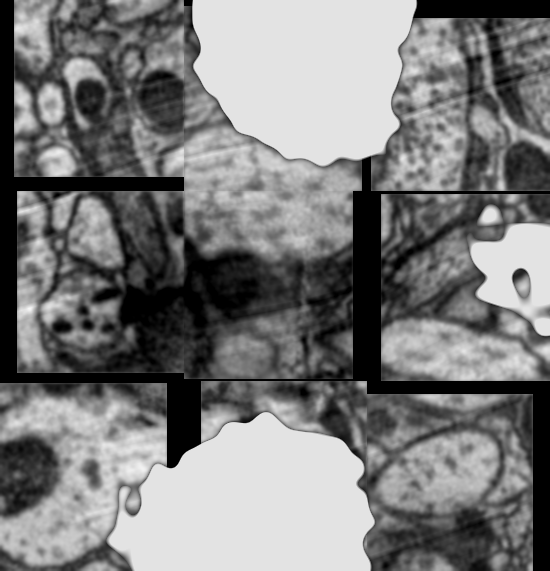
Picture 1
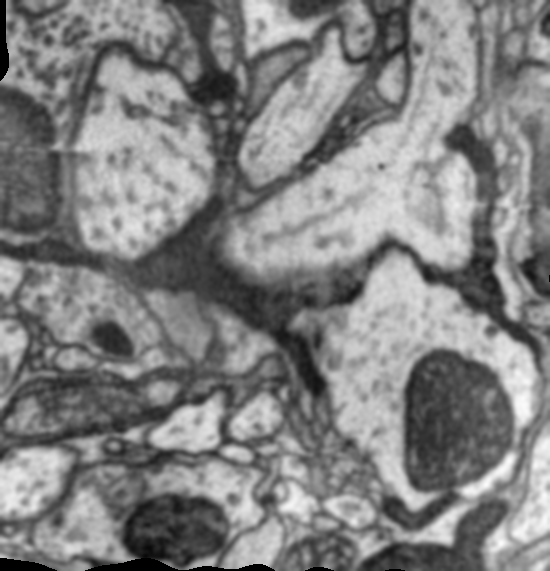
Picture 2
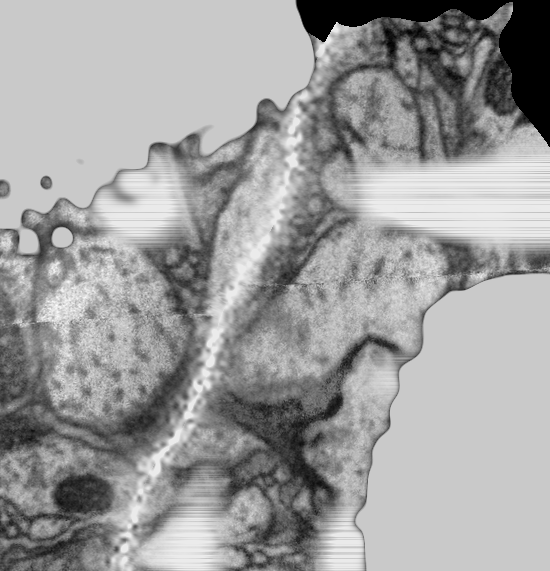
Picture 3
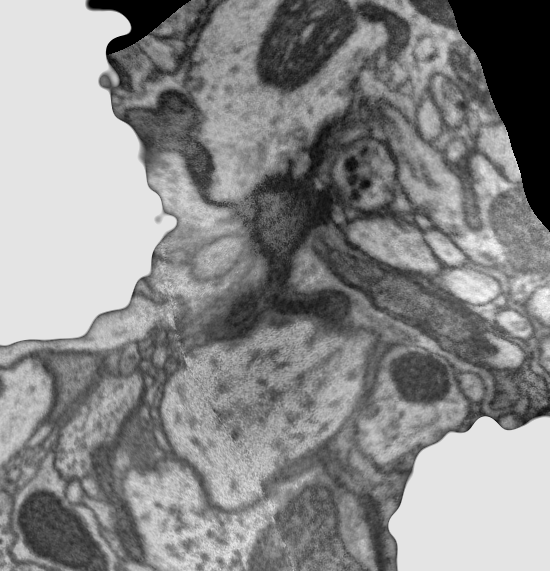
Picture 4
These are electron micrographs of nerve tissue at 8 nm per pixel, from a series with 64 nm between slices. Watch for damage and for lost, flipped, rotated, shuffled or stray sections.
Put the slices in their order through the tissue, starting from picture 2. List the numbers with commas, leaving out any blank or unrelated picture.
2, 3, 4, 1

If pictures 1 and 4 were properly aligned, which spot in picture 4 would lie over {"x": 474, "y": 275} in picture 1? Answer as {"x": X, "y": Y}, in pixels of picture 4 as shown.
{"x": 73, "y": 403}

